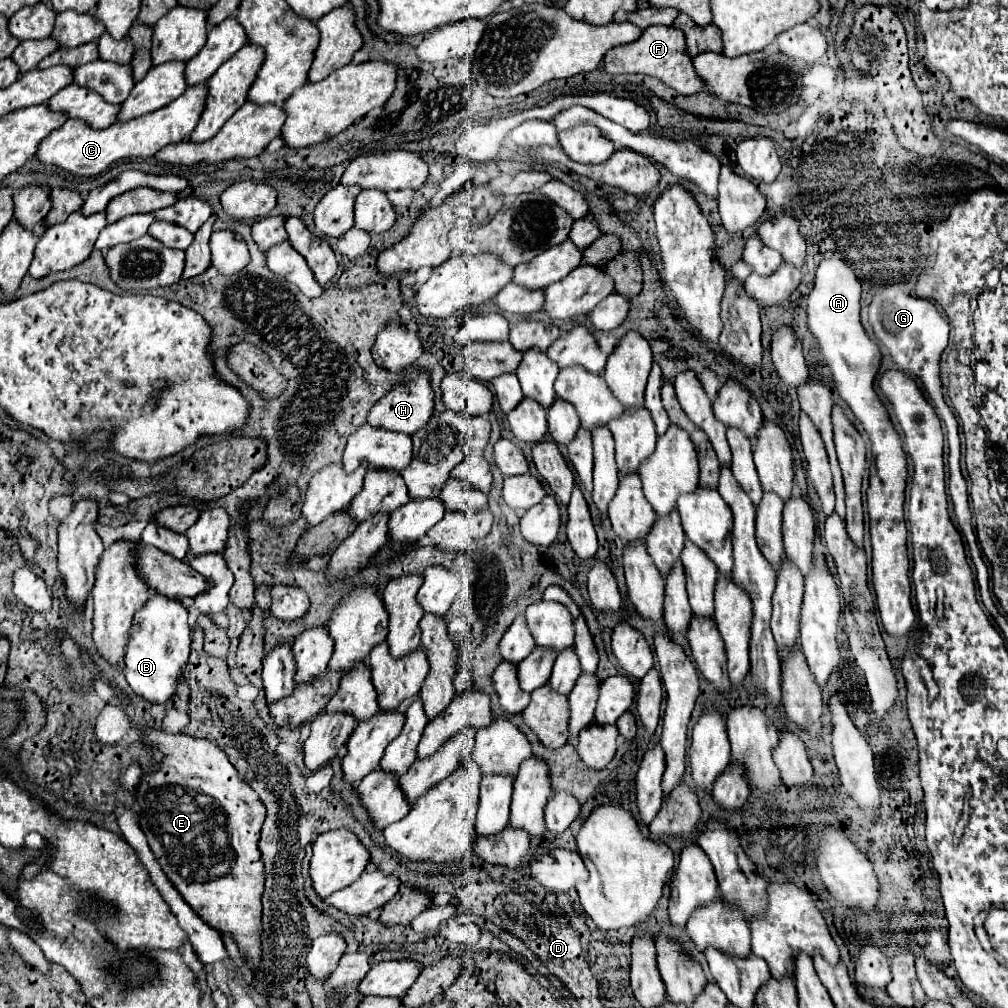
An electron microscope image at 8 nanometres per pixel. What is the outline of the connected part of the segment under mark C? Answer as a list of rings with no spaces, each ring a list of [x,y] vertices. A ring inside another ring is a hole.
[[[198,84],[186,88],[186,92],[180,98],[176,98],[166,108],[160,108],[154,114],[150,112],[146,116],[140,116],[138,120],[128,120],[126,124],[112,124],[110,128],[104,130],[92,130],[84,126],[80,120],[66,120],[64,126],[54,130],[50,136],[46,136],[46,140],[40,142],[36,150],[36,160],[40,164],[58,166],[74,176],[88,178],[104,172],[116,160],[154,156],[164,146],[178,144],[190,138],[190,132],[196,128],[200,114],[204,110],[204,98],[206,86]]]

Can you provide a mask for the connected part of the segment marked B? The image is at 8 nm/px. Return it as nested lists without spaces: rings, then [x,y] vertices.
[[[156,596],[146,602],[146,608],[138,612],[138,624],[134,626],[128,650],[126,650],[126,680],[136,696],[148,704],[168,704],[178,690],[178,682],[190,658],[190,626],[188,610],[166,596]]]

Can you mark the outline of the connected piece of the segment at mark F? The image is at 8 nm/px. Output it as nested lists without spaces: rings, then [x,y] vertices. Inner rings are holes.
[[[654,26],[646,28],[642,36],[628,46],[622,48],[612,48],[608,56],[604,56],[604,72],[608,74],[644,74],[644,76],[654,76],[662,80],[666,86],[676,90],[682,96],[696,94],[704,88],[702,78],[694,72],[692,68],[692,58],[686,56],[686,46],[684,46],[684,36],[672,26]]]

